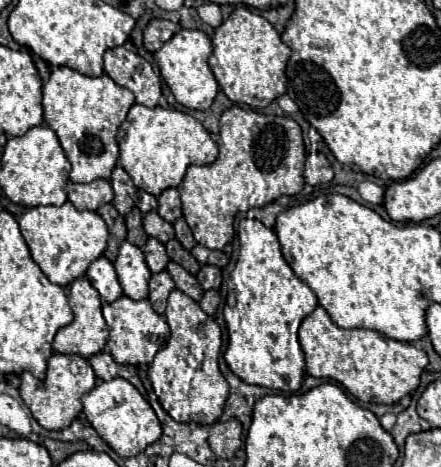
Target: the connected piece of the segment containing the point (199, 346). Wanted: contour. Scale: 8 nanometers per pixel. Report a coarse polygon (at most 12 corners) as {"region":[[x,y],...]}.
{"region":[[170,292],[170,338],[148,368],[174,420],[212,426],[228,382],[220,326]]}

